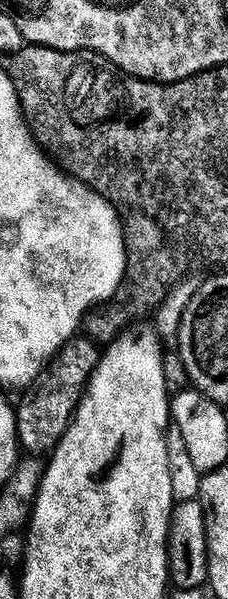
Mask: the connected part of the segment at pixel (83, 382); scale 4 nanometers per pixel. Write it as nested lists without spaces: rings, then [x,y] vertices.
[[[73,338],[52,357],[47,368],[40,373],[40,379],[27,393],[28,396],[16,408],[16,434],[25,449],[32,452],[51,453],[61,438],[68,432],[68,426],[75,416],[88,383],[100,365],[101,349],[91,338]]]

